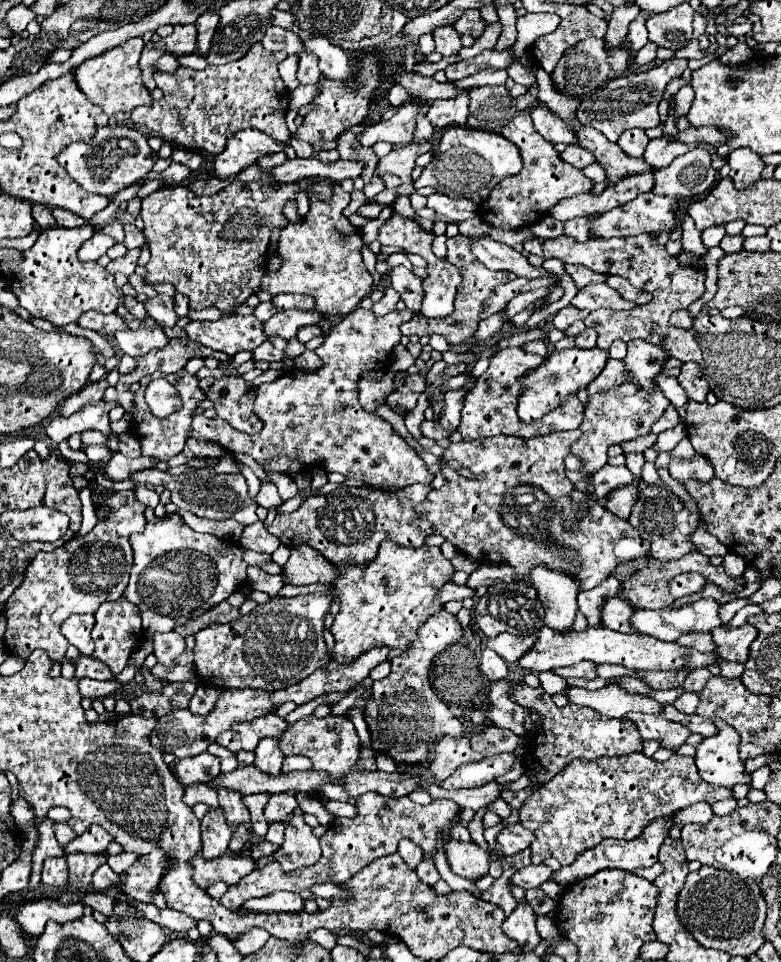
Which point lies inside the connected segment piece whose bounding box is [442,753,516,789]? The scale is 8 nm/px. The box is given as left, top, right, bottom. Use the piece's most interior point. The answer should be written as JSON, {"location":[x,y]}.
{"location":[474,774]}

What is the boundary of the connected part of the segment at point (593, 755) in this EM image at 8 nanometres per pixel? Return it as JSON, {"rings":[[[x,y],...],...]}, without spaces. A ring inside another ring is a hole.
{"rings":[[[518,685],[514,689],[514,701],[526,709],[536,709],[542,715],[542,725],[532,731],[532,753],[524,755],[526,773],[530,775],[530,785],[544,785],[558,771],[562,771],[572,759],[600,759],[612,755],[628,755],[642,751],[642,737],[628,719],[606,719],[588,707],[578,707],[568,703],[566,707],[556,707],[552,697],[542,689],[530,689],[528,685]]]}

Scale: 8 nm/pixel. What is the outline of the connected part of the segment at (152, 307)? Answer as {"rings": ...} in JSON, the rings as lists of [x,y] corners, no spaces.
{"rings":[[[156,295],[144,301],[144,307],[150,317],[154,317],[162,327],[174,327],[178,315],[174,311],[174,299],[168,295]]]}

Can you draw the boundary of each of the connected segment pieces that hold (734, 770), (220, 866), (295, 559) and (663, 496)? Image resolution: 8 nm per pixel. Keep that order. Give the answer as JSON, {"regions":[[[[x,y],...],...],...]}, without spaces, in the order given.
{"regions":[[[[718,717],[712,721],[718,733],[702,739],[702,743],[696,747],[696,767],[700,771],[700,777],[710,785],[720,787],[750,783],[750,775],[744,773],[744,763],[738,757],[738,731]]],[[[200,855],[194,861],[194,881],[202,889],[208,889],[216,881],[224,881],[226,885],[234,885],[240,877],[248,875],[254,869],[254,861],[242,855],[218,857],[216,861],[204,861]]],[[[302,545],[292,549],[288,563],[282,567],[282,579],[288,585],[332,585],[338,579],[338,571],[318,551]]],[[[650,485],[642,487],[640,489],[640,501],[634,505],[632,517],[628,521],[640,533],[640,537],[650,541],[652,557],[662,561],[662,563],[676,561],[676,559],[680,559],[680,557],[684,557],[696,549],[694,543],[690,541],[690,535],[698,527],[698,515],[690,513],[684,507],[682,499],[678,499],[666,487],[650,487]]]]}

